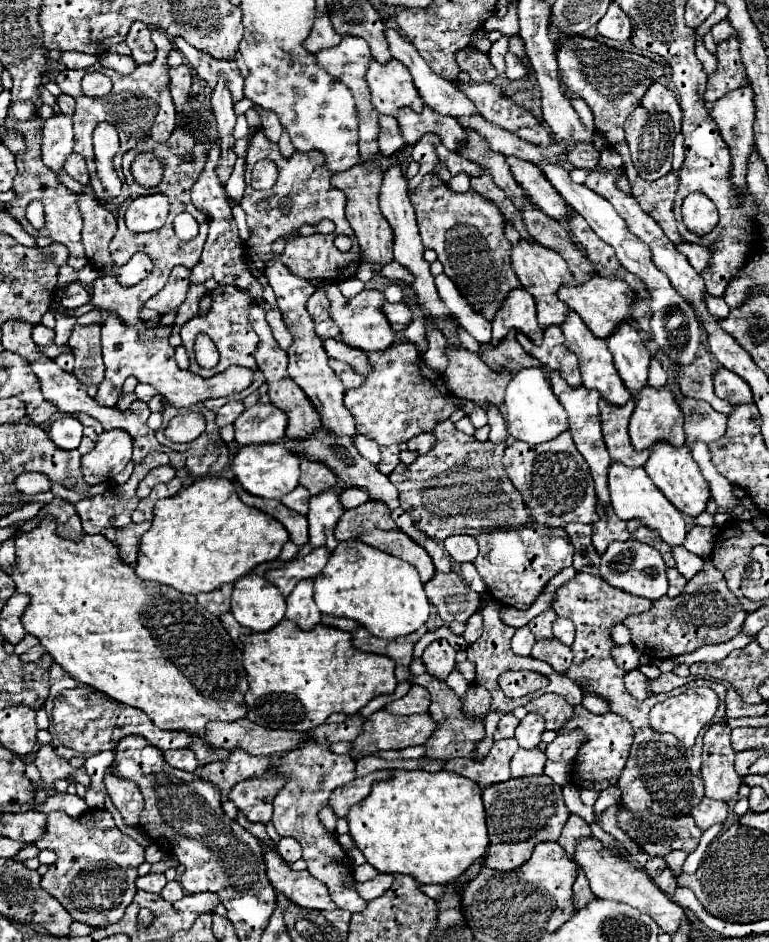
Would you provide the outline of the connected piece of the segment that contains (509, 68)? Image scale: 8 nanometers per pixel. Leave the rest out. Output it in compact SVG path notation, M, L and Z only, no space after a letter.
M512 53L506 55L506 77L508 79L520 79L526 75L526 67L520 63L520 59Z

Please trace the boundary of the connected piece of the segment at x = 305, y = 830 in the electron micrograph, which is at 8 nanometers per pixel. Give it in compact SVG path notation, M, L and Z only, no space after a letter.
M306 743L304 747L292 749L282 759L278 759L274 763L274 769L290 777L286 787L278 791L278 795L272 801L274 805L272 823L274 823L276 833L292 837L302 845L304 861L308 863L310 875L314 875L328 887L334 903L340 909L346 909L350 913L364 911L368 903L360 897L356 889L356 881L352 875L352 861L348 859L346 851L338 843L338 837L334 835L334 831L328 831L318 817L318 811L328 805L332 791L336 787L350 783L356 777L354 759L350 755L332 753L330 743Z

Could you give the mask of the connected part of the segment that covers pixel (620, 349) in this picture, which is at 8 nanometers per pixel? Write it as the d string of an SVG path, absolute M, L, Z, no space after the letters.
M628 321L618 323L618 327L614 327L612 335L608 335L606 341L624 385L630 391L644 387L648 381L648 363L652 355L646 349L638 329Z

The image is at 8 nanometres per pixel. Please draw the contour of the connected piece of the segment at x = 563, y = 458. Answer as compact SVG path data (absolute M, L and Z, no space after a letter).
M562 431L562 435L554 437L550 443L540 445L514 441L512 445L506 447L502 465L512 485L520 491L534 521L546 527L564 527L566 523L572 521L578 523L598 521L592 475L588 471L588 463L576 449L572 435L568 431Z

